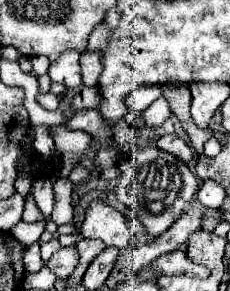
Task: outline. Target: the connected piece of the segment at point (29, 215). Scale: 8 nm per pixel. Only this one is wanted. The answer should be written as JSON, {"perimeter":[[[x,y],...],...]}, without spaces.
{"perimeter":[[[30,195],[28,201],[26,201],[26,207],[24,207],[24,217],[22,217],[22,221],[26,221],[26,223],[36,223],[36,221],[40,221],[42,217],[44,217],[44,215],[38,211],[38,207],[36,207],[32,195]]]}

